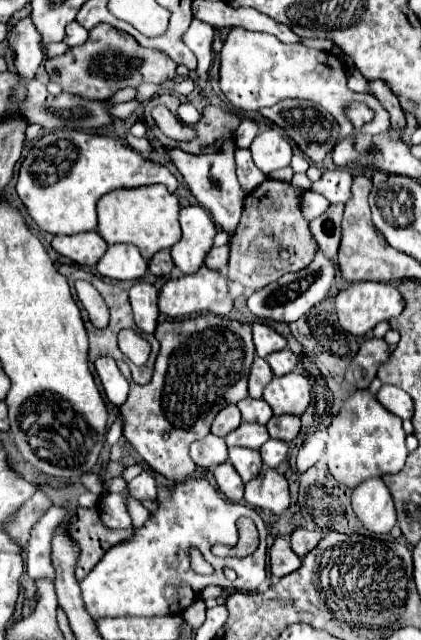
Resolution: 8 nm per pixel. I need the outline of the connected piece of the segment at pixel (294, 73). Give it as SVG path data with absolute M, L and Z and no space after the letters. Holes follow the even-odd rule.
M241 27L229 31L223 49L221 49L221 69L219 69L219 89L223 95L243 111L259 111L263 107L275 105L281 99L307 99L323 105L341 127L339 139L361 133L383 133L389 129L389 113L381 107L381 103L369 93L353 93L347 87L347 69L335 71L327 63L321 61L321 53L317 49L303 47L301 43L287 45L269 33L253 33ZM349 103L365 103L375 117L361 129L355 129L345 115Z

